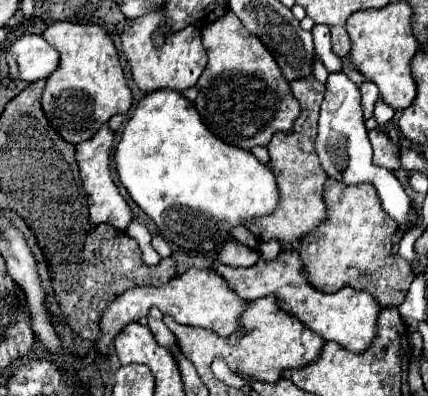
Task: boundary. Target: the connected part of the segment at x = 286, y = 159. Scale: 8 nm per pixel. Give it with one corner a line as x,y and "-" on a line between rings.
308,75
308,79
292,81
290,89
296,101
300,103
300,117
294,121
294,129
290,133
276,133
266,147
270,153
270,169
278,183
278,195
280,195
280,201
276,205
278,211
272,211
272,215
264,215
264,219
252,219
252,223
244,223
258,241
278,239
282,245
296,243
304,233
312,231
324,221
326,207
322,199
322,189
324,181
328,179
314,151
316,123
318,123
320,103
324,97
324,85
316,81
314,75

